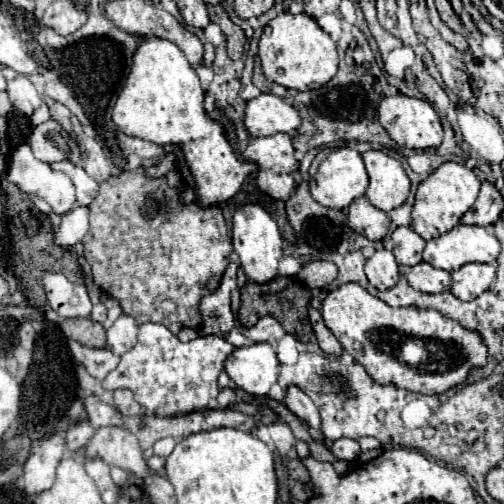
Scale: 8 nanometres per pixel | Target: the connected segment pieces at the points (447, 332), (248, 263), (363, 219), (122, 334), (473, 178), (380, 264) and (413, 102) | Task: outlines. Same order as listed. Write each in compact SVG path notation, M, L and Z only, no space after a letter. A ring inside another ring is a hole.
M344 284L328 292L320 312L342 348L348 350L378 384L394 384L422 394L442 394L460 384L472 366L486 364L486 346L476 332L462 328L458 322L448 320L434 310L392 308L380 298L368 294L360 284ZM414 338L426 344L432 360L420 360L418 366L410 366L402 358L402 346Z
M246 204L238 208L232 216L232 246L240 258L240 266L246 276L254 282L268 282L276 278L278 258L282 256L282 236L278 232L276 222L260 204Z
M360 196L352 200L350 212L348 212L348 224L354 232L370 238L370 240L382 240L390 228L390 218L380 208L372 206L368 198Z
M122 314L108 330L108 348L116 354L124 354L130 348L134 348L136 344L136 336L138 336L138 324L132 316Z
M456 162L442 164L438 170L428 174L428 178L418 186L416 202L412 208L412 228L424 240L432 240L432 238L446 234L472 208L472 204L480 192L480 184L482 182L474 170L470 170L462 164L456 164Z
M384 248L376 250L374 256L366 260L366 276L368 282L378 290L388 290L396 286L400 278L400 268L394 254Z
M404 94L388 96L380 102L378 120L384 126L384 130L390 134L390 138L394 142L398 142L400 146L414 148L414 150L428 150L428 148L438 148L442 144L444 132L442 132L440 118L436 114L436 110L430 106L430 102L426 102L426 100L410 98Z

